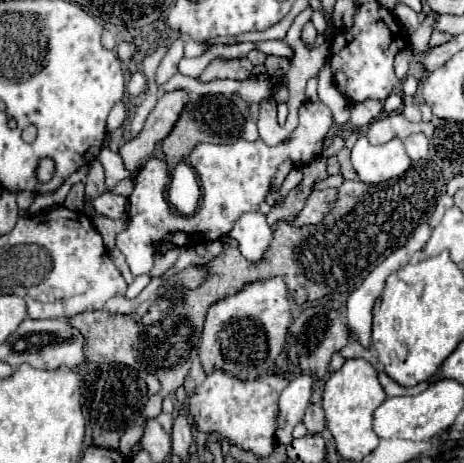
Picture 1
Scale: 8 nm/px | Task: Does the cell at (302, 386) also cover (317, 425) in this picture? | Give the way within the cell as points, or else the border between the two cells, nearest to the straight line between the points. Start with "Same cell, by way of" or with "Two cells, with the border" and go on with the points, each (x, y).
Two cells, with the border (303, 422), (303, 419), (305, 418), (306, 409), (313, 404)

